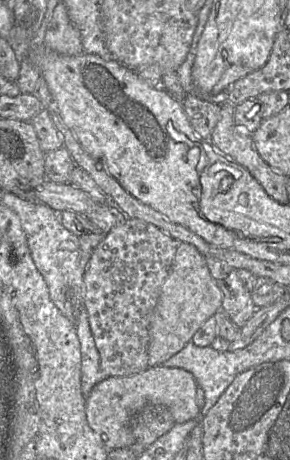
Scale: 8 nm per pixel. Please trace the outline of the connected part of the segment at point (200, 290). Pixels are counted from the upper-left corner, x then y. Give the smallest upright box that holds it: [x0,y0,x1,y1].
[148,242,222,366]

